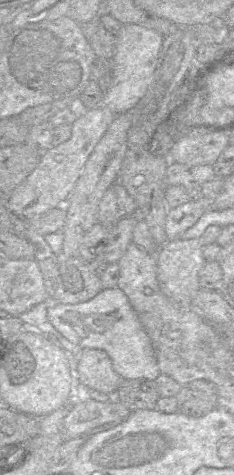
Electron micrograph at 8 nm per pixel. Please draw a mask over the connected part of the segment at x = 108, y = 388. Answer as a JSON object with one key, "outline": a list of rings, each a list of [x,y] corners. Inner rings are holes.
{"outline":[[[82,349],[77,358],[77,372],[79,383],[83,390],[91,390],[98,393],[115,395],[115,392],[122,381],[122,378],[113,368],[112,360],[108,354],[101,349]]]}

